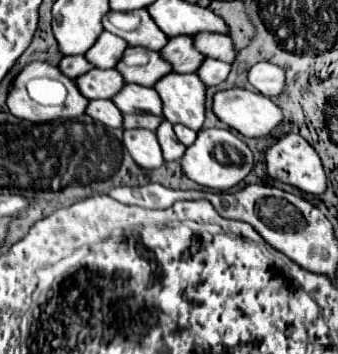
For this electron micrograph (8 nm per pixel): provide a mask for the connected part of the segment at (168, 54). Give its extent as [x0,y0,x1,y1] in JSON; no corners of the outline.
[160,37,204,73]

